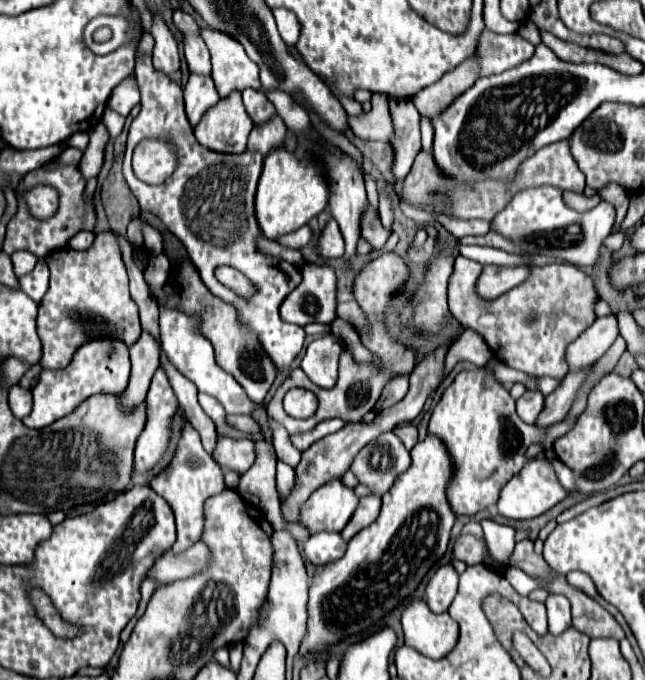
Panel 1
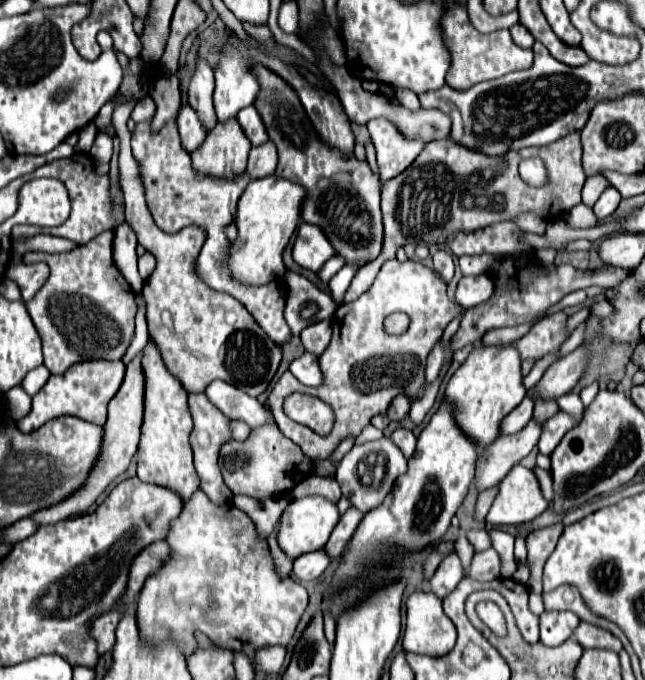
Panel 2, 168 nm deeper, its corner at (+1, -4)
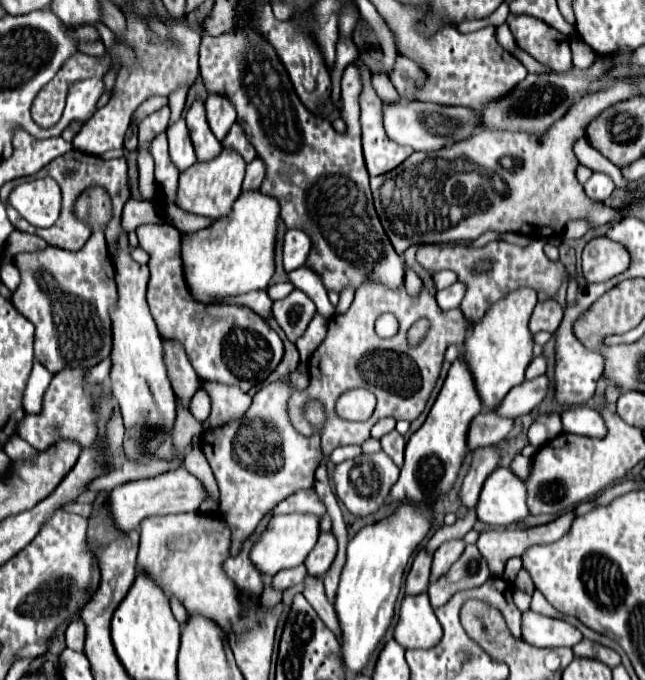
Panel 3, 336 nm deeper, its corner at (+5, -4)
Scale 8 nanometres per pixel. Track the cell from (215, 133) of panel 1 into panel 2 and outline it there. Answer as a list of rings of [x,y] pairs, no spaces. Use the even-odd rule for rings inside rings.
[[[234,118],[224,124],[218,122],[204,144],[192,154],[192,168],[210,178],[234,180],[244,174],[250,148],[248,138],[240,134],[240,126],[236,126]]]

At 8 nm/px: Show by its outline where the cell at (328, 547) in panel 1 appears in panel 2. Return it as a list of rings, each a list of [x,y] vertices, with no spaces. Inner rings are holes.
[[[316,550],[312,554],[302,554],[300,558],[294,560],[294,568],[292,568],[292,576],[300,582],[306,582],[306,580],[316,580],[324,570],[326,566],[330,564],[328,556],[324,554],[324,550]]]

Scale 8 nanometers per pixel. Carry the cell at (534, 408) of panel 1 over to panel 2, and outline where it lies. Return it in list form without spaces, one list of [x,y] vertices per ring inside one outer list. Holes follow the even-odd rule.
[[[524,398],[502,422],[500,422],[500,434],[506,436],[506,434],[516,434],[518,430],[522,430],[530,418],[532,418],[532,410],[534,410],[534,404],[530,398]]]

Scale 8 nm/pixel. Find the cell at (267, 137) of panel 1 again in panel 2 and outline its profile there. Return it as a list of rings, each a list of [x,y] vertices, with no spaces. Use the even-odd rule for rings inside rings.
[[[266,142],[264,146],[256,146],[250,150],[250,158],[248,158],[248,176],[252,180],[256,178],[266,178],[270,174],[274,174],[276,170],[276,162],[278,162],[278,154],[276,154],[276,146],[272,146],[272,142]]]

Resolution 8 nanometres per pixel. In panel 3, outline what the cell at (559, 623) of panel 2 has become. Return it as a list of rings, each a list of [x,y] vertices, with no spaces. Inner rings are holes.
[[[532,610],[522,614],[522,638],[524,642],[538,648],[556,648],[556,646],[574,646],[582,640],[576,626],[560,620],[536,614]]]

